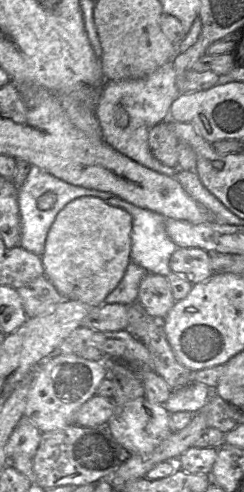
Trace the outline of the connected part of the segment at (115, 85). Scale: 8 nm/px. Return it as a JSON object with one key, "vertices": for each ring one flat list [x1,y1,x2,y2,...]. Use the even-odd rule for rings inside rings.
{"vertices":[[169,62,145,77,104,81,94,108,103,140,109,146,137,163,169,176,175,176,178,169,163,164,153,156,148,136,150,129,168,119,170,107,180,95,175,79,176,71,172,62]]}

